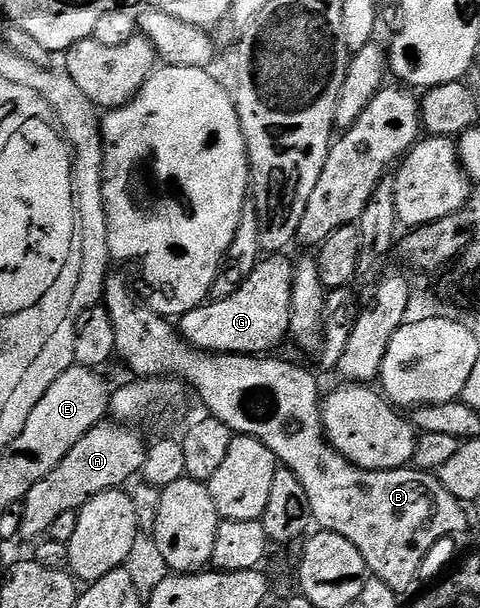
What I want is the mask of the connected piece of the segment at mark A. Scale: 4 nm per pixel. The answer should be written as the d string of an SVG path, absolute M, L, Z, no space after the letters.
M100 423L90 429L85 436L77 439L77 447L45 475L27 492L21 504L21 527L19 537L34 542L44 535L50 534L53 523L63 513L79 510L93 495L101 495L101 491L118 489L126 486L131 476L138 474L145 463L145 441L138 437L134 428L118 423Z

